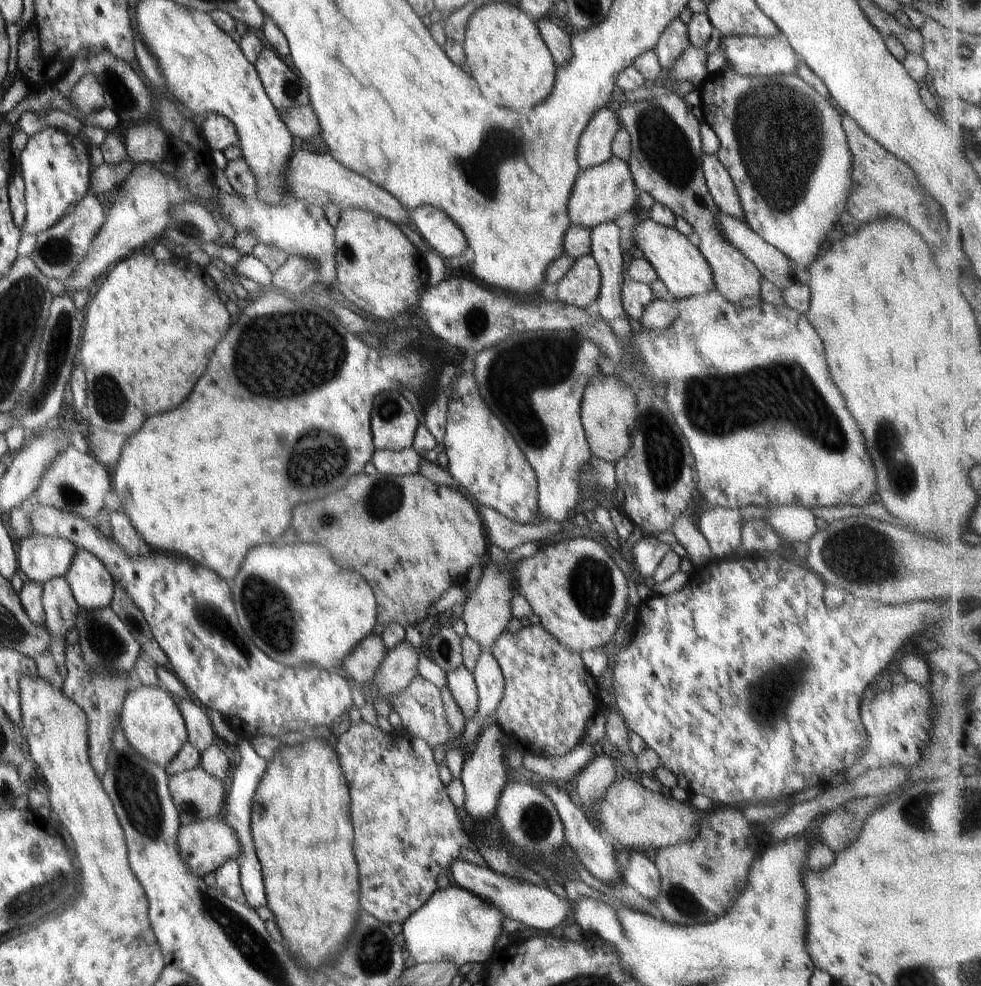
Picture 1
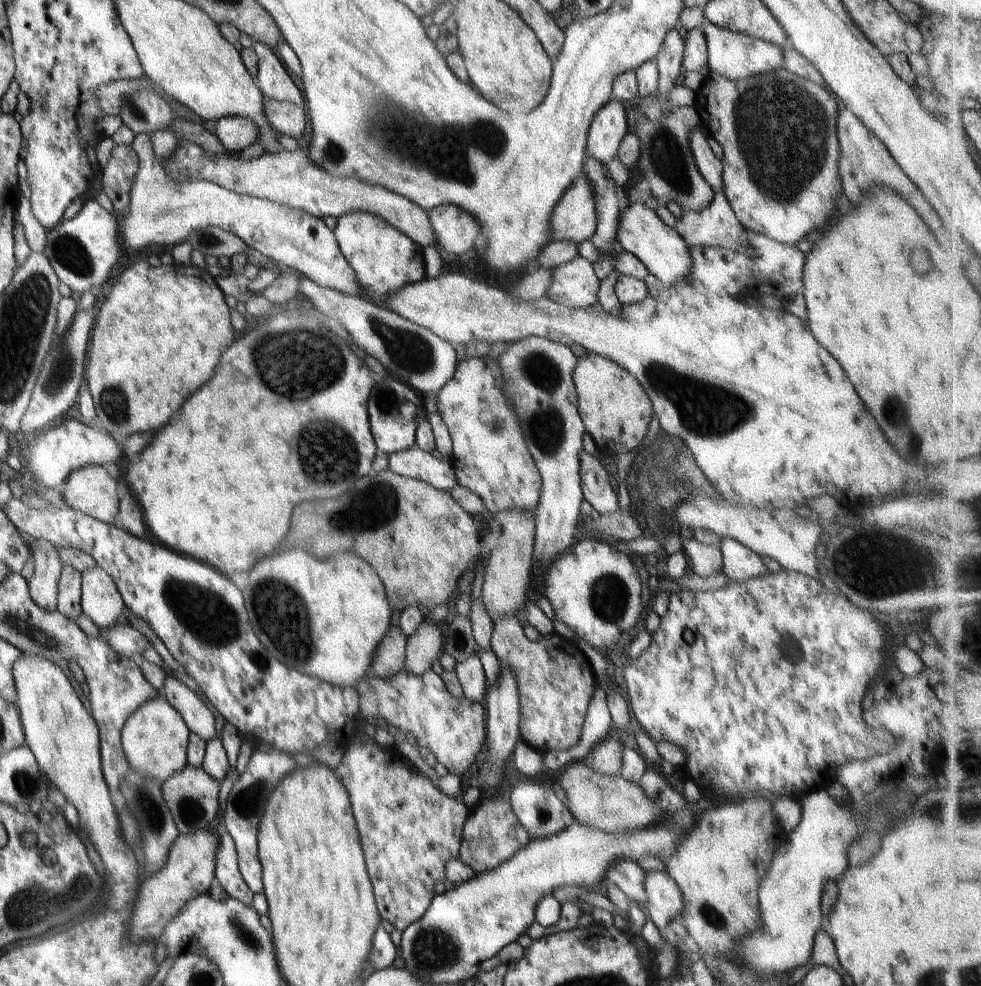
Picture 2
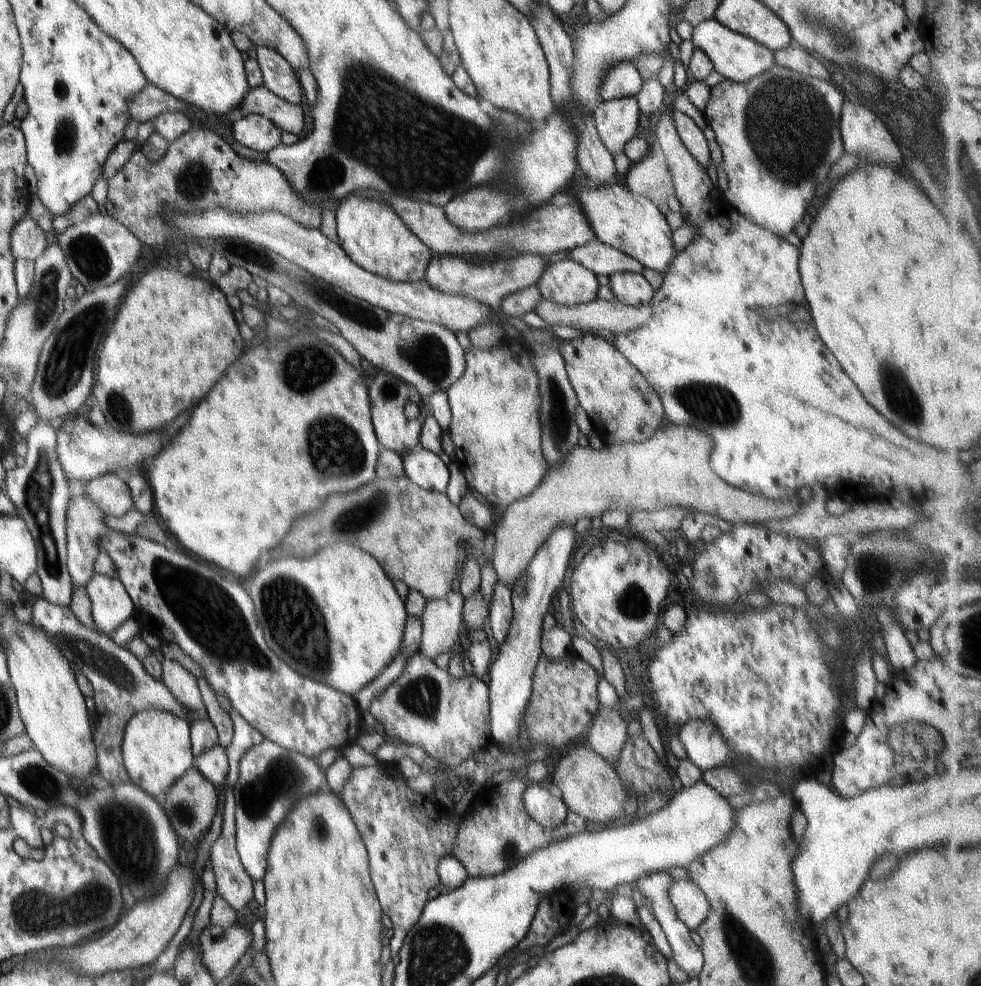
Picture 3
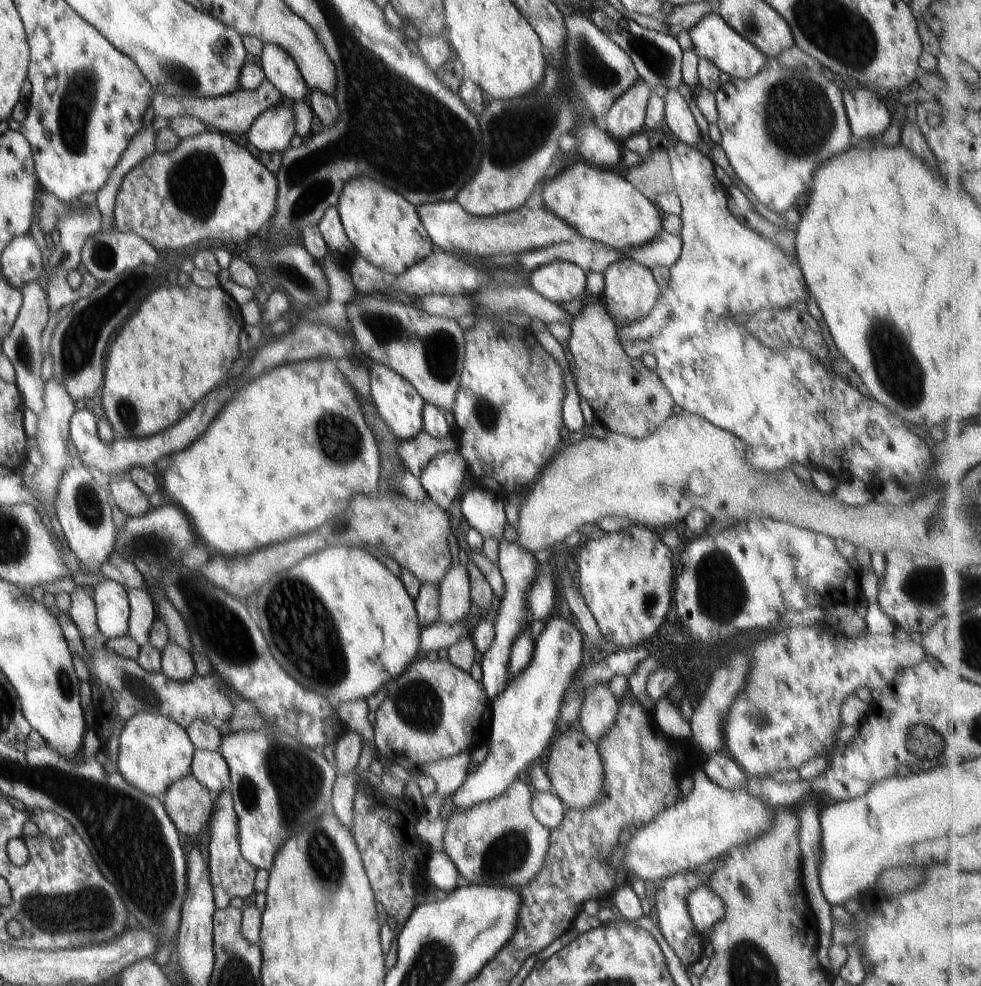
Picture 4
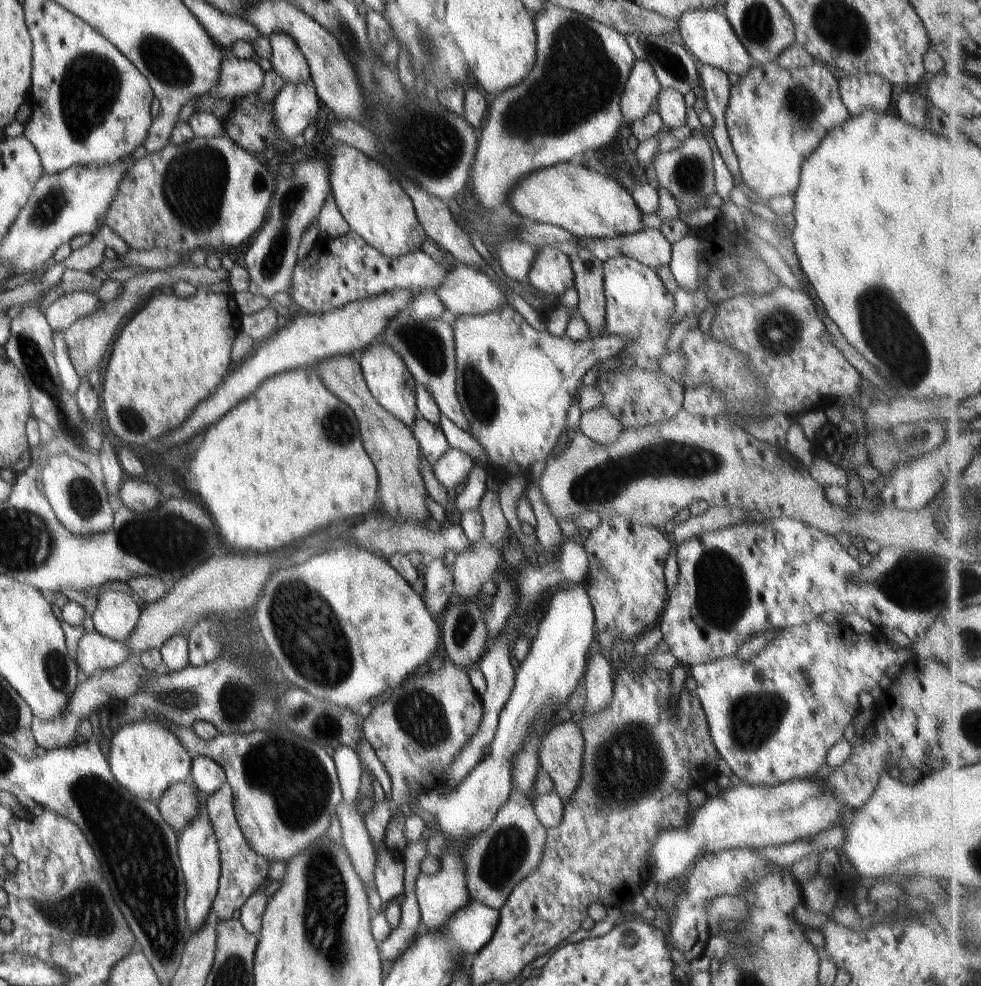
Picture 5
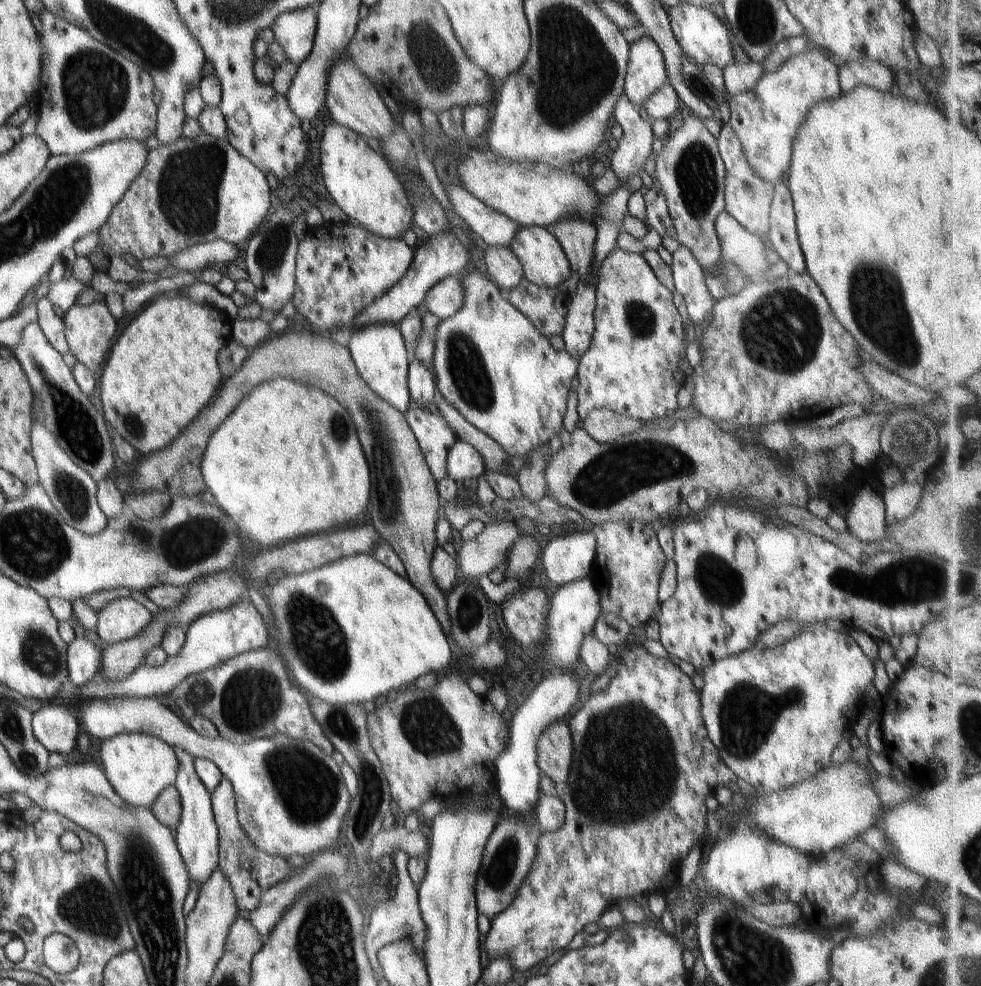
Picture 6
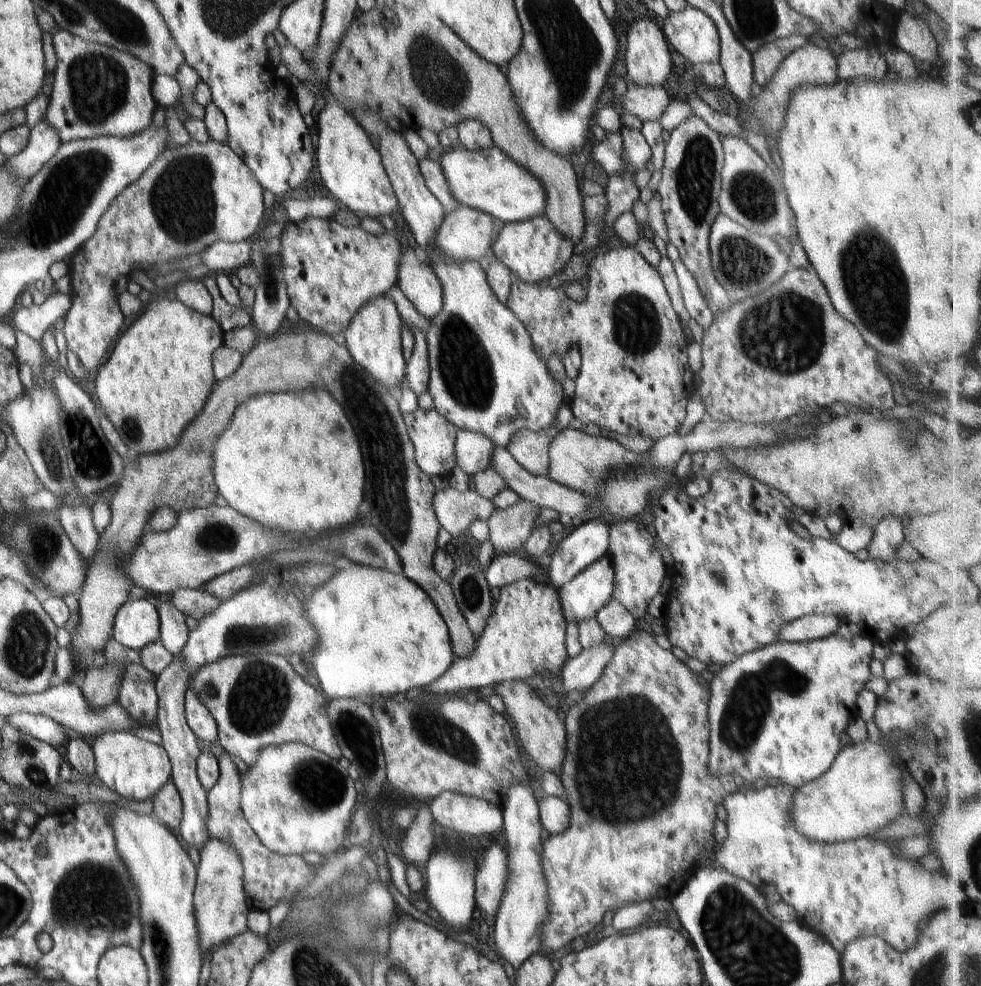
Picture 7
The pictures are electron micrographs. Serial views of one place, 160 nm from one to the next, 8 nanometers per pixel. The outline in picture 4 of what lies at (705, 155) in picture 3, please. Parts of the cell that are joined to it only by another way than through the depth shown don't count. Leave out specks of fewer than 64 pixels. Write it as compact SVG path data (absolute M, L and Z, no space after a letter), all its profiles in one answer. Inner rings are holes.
M668 89L663 97L665 104L664 128L672 137L696 148L701 139L698 124L690 111L690 106L678 89Z

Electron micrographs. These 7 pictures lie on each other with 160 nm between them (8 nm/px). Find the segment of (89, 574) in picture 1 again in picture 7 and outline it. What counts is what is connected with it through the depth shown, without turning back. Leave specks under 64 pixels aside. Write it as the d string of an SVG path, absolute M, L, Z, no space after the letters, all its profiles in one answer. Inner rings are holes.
M145 599L128 600L114 616L112 638L122 646L140 651L150 642L161 641L159 630L159 615L157 609Z

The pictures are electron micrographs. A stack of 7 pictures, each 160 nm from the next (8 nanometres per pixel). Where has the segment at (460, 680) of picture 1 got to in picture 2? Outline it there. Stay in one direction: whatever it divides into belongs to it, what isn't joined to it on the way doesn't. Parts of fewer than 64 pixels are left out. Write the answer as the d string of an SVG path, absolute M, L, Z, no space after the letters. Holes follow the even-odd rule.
M477 653L466 657L456 665L456 674L466 698L485 706L488 689L484 669Z

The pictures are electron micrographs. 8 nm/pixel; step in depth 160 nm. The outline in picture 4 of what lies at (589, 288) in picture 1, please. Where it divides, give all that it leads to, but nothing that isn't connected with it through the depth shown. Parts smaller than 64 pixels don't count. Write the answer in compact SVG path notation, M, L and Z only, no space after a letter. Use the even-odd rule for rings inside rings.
M554 261L529 272L530 286L544 298L561 305L586 290L586 273L575 264Z

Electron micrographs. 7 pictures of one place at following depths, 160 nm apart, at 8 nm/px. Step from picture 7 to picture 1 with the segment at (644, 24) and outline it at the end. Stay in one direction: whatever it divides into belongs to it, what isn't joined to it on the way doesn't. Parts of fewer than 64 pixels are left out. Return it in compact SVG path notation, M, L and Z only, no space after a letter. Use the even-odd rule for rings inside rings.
M608 107L597 110L580 135L577 148L577 163L580 170L598 166L613 154L611 144L621 129L615 112Z

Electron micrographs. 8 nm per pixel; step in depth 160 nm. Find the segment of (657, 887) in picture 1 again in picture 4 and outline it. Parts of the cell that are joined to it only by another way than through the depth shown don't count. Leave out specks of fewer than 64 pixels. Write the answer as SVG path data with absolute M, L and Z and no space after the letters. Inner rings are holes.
M704 885L688 895L687 905L694 926L704 939L709 938L714 925L720 923L726 914L724 899Z

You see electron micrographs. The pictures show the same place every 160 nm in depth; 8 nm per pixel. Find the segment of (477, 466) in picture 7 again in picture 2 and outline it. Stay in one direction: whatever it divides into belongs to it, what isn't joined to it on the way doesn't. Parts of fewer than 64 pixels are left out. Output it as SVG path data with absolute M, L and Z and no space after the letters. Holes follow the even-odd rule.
M416 446L388 455L389 469L396 474L432 485L439 491L450 492L457 485L453 464L449 459L436 459Z

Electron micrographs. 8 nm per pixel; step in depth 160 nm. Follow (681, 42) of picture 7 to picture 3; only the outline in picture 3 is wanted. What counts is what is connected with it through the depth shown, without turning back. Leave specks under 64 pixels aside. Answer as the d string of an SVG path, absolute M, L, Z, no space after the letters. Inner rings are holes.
M714 17L696 25L693 28L691 40L695 48L699 48L708 56L716 72L719 72L725 79L737 83L745 83L763 72L768 72L775 65L774 52L769 48L750 37L730 30Z

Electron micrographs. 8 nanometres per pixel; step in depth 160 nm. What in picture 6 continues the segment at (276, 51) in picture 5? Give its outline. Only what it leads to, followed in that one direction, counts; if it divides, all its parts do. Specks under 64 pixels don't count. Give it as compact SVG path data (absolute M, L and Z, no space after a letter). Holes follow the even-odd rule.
M304 8L294 12L284 12L274 20L274 24L270 26L270 30L274 34L274 41L282 48L282 52L286 54L286 60L288 62L294 62L299 67L312 51L316 26L317 18L308 8Z

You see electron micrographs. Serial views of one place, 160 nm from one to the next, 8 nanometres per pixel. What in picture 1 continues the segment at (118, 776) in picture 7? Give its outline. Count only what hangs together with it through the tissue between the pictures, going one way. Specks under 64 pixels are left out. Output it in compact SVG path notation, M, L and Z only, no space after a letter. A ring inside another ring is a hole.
M138 684L128 693L119 719L122 734L134 752L165 771L176 758L183 744L188 741L187 728L180 710L172 696L162 686L147 687Z

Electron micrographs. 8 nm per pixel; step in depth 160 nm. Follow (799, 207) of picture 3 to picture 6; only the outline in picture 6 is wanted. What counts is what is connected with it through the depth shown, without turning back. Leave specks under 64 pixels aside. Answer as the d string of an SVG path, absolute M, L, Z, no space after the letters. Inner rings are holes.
M814 47L786 60L774 72L764 72L754 89L728 96L729 126L734 130L746 162L766 184L785 181L792 164L792 144L798 136L806 114L822 100L838 100L842 94L837 67L825 52Z

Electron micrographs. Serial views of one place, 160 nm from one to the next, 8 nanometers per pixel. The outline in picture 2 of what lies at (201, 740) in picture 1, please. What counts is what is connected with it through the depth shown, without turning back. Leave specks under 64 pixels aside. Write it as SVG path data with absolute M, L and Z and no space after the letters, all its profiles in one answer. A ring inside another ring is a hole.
M170 673L165 675L163 697L180 713L191 733L206 742L217 734L215 716L207 704Z

